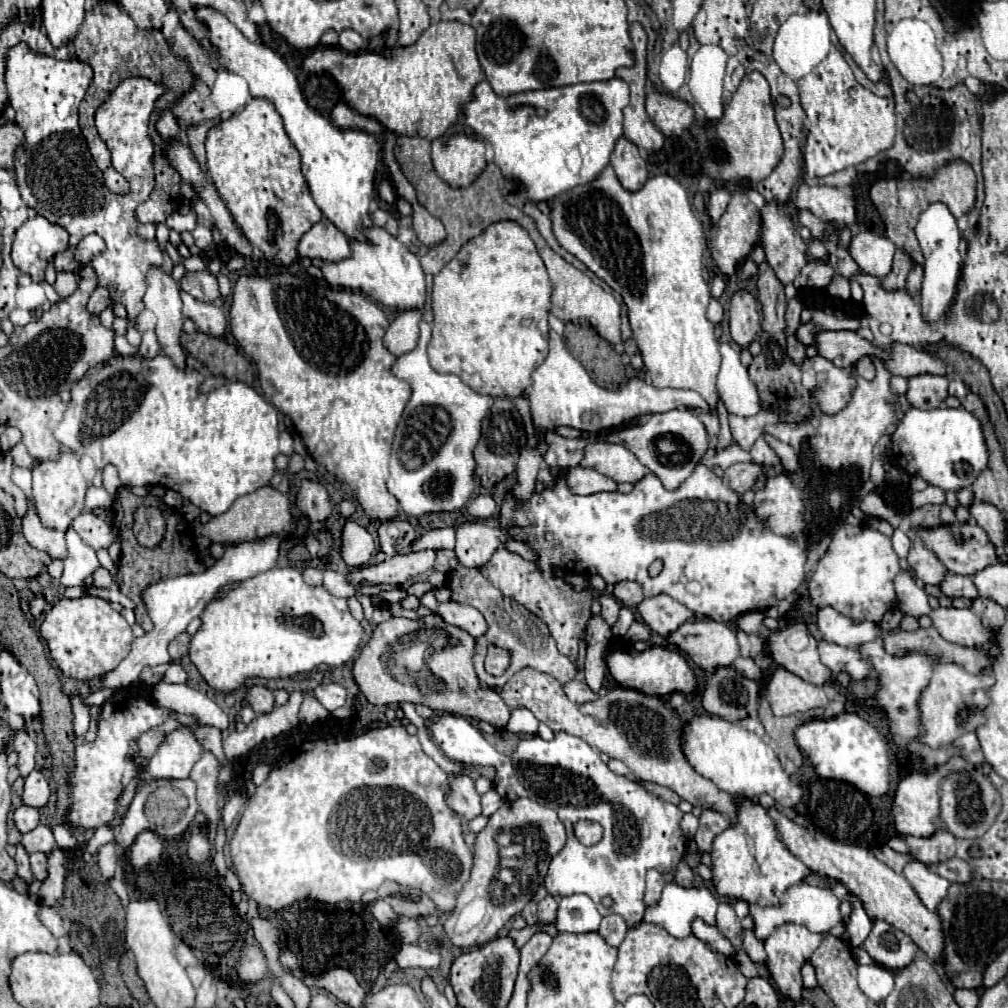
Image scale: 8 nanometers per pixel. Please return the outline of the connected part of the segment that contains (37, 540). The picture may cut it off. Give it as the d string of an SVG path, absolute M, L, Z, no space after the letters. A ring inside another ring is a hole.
M33 500L27 502L27 512L23 516L23 536L27 542L43 552L47 552L51 558L65 558L65 534L45 528L37 516L37 508Z

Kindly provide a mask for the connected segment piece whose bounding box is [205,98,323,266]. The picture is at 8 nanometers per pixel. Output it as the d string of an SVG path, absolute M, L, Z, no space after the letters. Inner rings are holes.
M253 98L239 114L223 120L207 134L207 170L237 226L265 258L291 264L297 258L297 242L323 214L315 206L301 174L295 146L285 134L283 120L269 100Z

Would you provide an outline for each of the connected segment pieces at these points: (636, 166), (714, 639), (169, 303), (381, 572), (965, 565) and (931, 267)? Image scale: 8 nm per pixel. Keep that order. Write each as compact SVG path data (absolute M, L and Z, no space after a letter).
M621 136L621 140L617 140L617 144L613 148L611 166L613 166L619 182L631 192L639 190L649 176L647 164L643 162L637 146L623 136Z
M715 620L685 622L667 636L667 642L689 654L705 672L713 672L715 666L731 666L739 656L733 626Z
M151 266L147 272L145 308L157 316L157 340L163 354L167 354L175 366L185 366L185 352L179 344L183 314L181 314L181 288L179 282L163 268Z
M433 550L423 552L409 552L409 554L397 554L393 558L387 558L381 564L365 564L359 568L353 568L347 574L347 580L351 584L371 582L371 584L401 584L407 578L415 578L417 574L431 570L435 562Z
M969 520L967 524L953 524L953 526L939 526L929 530L917 530L917 536L937 554L937 558L949 568L953 574L973 576L973 572L981 572L981 568L987 568L989 564L997 562L995 546L989 540L987 532L981 530L975 520Z
M933 202L927 206L927 210L921 212L919 222L915 226L915 234L921 246L921 252L925 256L925 278L921 288L921 304L923 304L923 316L927 320L939 320L945 316L947 308L951 306L951 300L957 290L957 280L961 276L963 268L963 256L959 252L961 248L961 230L957 226L957 218L949 212L947 204Z

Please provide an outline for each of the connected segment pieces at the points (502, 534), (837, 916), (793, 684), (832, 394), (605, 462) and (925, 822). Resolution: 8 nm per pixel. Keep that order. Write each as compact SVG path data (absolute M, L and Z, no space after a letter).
M463 522L455 526L455 534L457 560L467 568L481 568L489 562L491 554L499 546L505 546L509 540L515 540L503 528L493 528L481 522Z
M805 882L791 886L789 890L781 892L779 896L779 904L777 906L759 906L759 904L749 904L749 914L755 922L755 936L757 940L765 940L777 926L793 922L793 924L803 924L807 926L811 932L819 932L825 934L829 932L839 920L841 920L841 912L839 912L839 898L831 892L831 890L823 890L823 888L815 888L809 886Z
M775 668L767 684L767 700L775 716L789 716L813 708L825 708L829 698L821 686L803 682L785 668Z
M823 356L805 360L803 368L813 368L817 372L819 386L815 390L815 398L823 412L835 414L847 404L847 400L851 398L851 390L855 386L851 378L851 368L837 368Z
M589 444L581 466L595 468L599 474L615 482L631 484L637 484L647 474L647 468L637 460L637 456L621 444Z
M961 756L950 758L947 764L941 766L939 770L933 772L909 772L907 776L901 778L897 792L895 792L895 802L893 802L893 816L895 816L895 828L901 834L913 834L913 836L931 836L935 830L939 830L939 780L943 776L954 771L965 772L979 765L965 762Z

